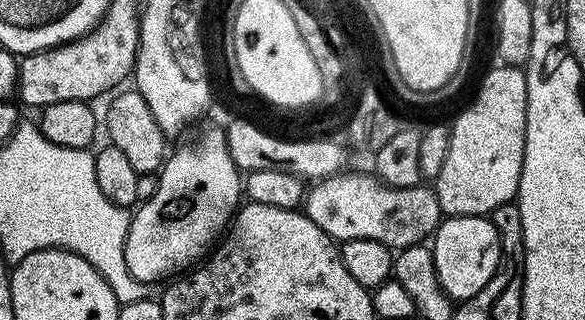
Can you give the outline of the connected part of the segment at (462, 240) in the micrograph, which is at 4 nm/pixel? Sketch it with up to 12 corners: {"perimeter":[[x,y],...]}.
{"perimeter":[[493,217],[449,219],[436,276],[458,304],[508,262]]}

